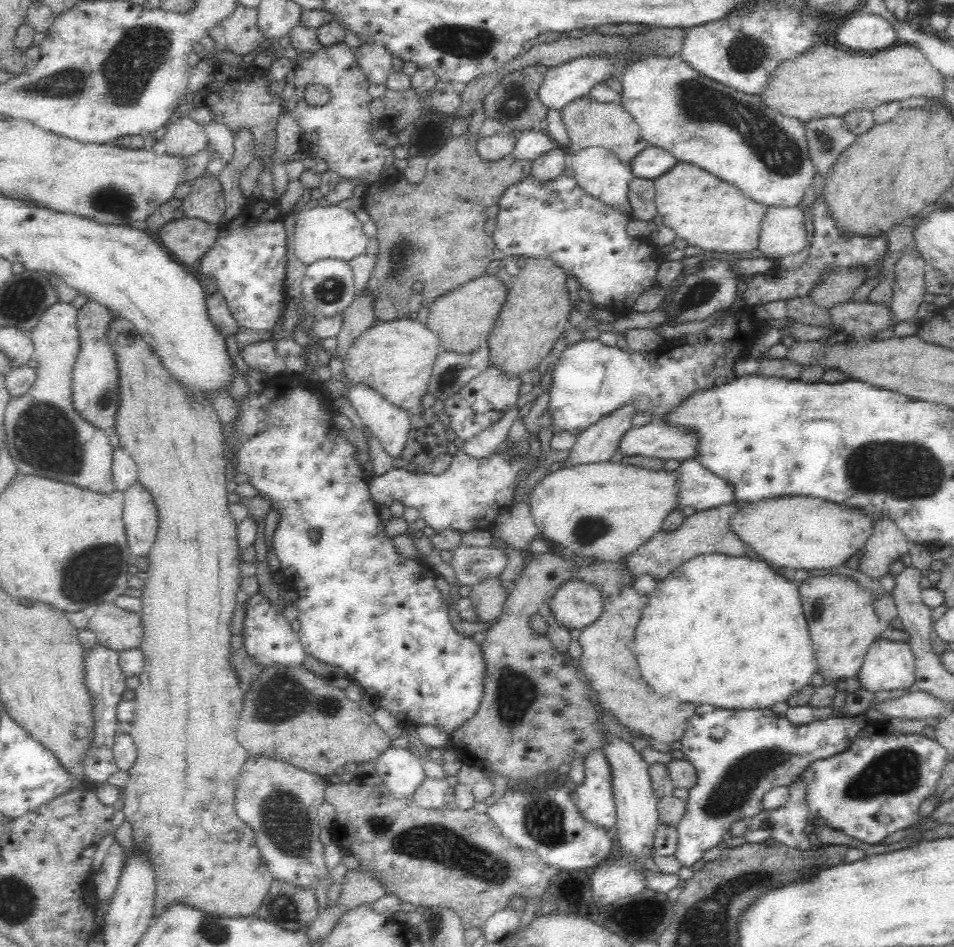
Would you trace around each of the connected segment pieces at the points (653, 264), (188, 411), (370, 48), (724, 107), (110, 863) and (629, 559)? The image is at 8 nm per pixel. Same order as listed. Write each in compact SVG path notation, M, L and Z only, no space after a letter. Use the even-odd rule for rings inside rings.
M568 167L548 183L534 181L534 177L528 176L525 180L512 184L503 193L498 206L499 212L494 219L495 230L491 236L495 248L511 260L520 256L552 259L564 271L566 278L576 277L580 288L590 292L593 304L597 304L598 307L621 308L621 314L627 313L645 290L657 284L656 270L660 262L658 253L654 252L653 246L648 248L642 242L642 238L628 236L626 227L632 221L628 212L606 205L587 194L577 184L574 174Z
M113 314L113 320L106 329L106 339L114 351L116 356L116 369L118 369L118 410L114 416L113 428L119 436L119 446L135 461L138 471L138 482L146 490L150 491L154 504L158 511L159 527L157 537L147 554L145 560L149 562L147 570L147 581L141 592L141 601L143 604L142 626L143 639L141 642L141 652L143 655L143 668L139 676L140 687L135 691L134 700L138 704L136 716L131 721L131 731L129 735L137 746L136 762L128 770L129 779L124 788L126 796L124 796L123 811L125 818L133 826L133 842L135 846L143 848L151 856L155 870L155 899L154 899L154 914L164 912L164 908L172 902L181 902L182 904L190 904L198 910L204 910L208 914L214 916L223 916L224 918L234 918L240 916L254 915L271 887L273 878L268 871L265 862L260 860L260 852L254 844L254 832L240 822L240 818L234 812L234 796L235 784L240 774L242 765L249 757L248 751L238 742L236 738L236 730L238 722L240 722L240 714L243 707L245 694L240 690L241 684L237 680L237 676L230 665L231 654L230 648L230 627L232 622L232 614L234 606L236 606L236 592L238 592L238 584L242 579L240 565L242 562L238 559L238 542L236 537L236 525L234 519L230 515L228 508L228 493L230 490L229 481L226 474L226 463L224 457L224 443L222 443L222 425L217 412L214 410L212 399L205 394L191 394L187 392L181 385L179 380L176 380L164 366L162 359L153 351L153 348L143 339L143 336L138 332L130 322ZM172 834L182 834L184 836L184 844L236 844L236 852L234 850L214 850L214 854L210 854L208 850L200 848L200 850L190 850L188 846L178 844L178 848L172 848Z
M362 43L355 52L361 71L369 85L385 86L391 70L392 55L380 43Z
M646 55L628 64L622 74L619 104L639 124L641 135L652 146L667 150L677 162L696 165L728 184L740 188L745 198L766 208L801 207L803 196L816 180L809 155L806 122L768 108L760 96L742 94L694 70L681 56Z
M113 840L100 870L93 877L94 891L100 902L109 904L114 896L120 878L120 868L122 868L122 846Z
M736 501L696 511L684 518L677 529L670 532L658 531L632 554L627 555L623 561L635 577L650 574L660 581L675 568L698 555L720 553L728 556L746 556L746 554L752 554L749 546L730 528L730 519L738 511L739 505Z

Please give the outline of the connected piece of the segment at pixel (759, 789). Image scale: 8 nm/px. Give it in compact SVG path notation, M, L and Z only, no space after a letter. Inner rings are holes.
M702 704L688 718L683 736L680 738L684 759L692 763L696 769L696 785L689 789L689 797L685 801L685 813L677 824L677 849L675 857L681 866L692 866L702 858L702 854L714 846L720 846L720 840L730 826L738 820L748 820L763 810L764 796L776 786L789 786L814 761L844 752L854 741L856 734L863 727L871 724L864 714L846 718L828 718L814 720L809 724L794 725L785 716L772 711L771 708L726 709L712 708L710 704ZM724 727L726 736L722 740L712 738L712 728Z

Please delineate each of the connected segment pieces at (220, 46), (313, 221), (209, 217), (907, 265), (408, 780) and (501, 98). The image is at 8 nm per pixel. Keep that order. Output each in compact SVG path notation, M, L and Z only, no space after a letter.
M242 5L218 26L210 29L209 37L216 42L217 50L230 50L236 54L248 54L264 42L262 31L256 25L257 8L245 8Z
M338 205L318 206L315 208L304 209L296 216L296 225L294 229L294 255L305 265L312 264L320 259L334 258L348 262L356 256L365 254L369 239L364 235L362 229L363 222L358 220L357 214L352 214L348 210Z
M200 176L191 180L192 192L184 198L185 218L218 224L225 214L225 196L216 177Z
M906 252L895 263L895 285L891 314L894 324L911 323L916 321L917 311L924 300L925 276L922 258L915 258Z
M390 745L377 756L374 764L376 775L383 780L387 790L398 799L411 797L427 775L421 759L412 755L408 748Z
M538 63L510 72L502 80L499 80L498 84L492 87L492 90L484 97L482 102L487 118L501 122L503 132L518 130L520 133L532 129L536 120L541 121L543 118L547 118L549 110L540 103L538 88L540 88L548 69L549 67Z

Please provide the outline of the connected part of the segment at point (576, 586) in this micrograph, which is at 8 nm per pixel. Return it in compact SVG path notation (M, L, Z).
M572 578L563 582L546 604L560 626L583 629L602 614L604 598L593 584Z

